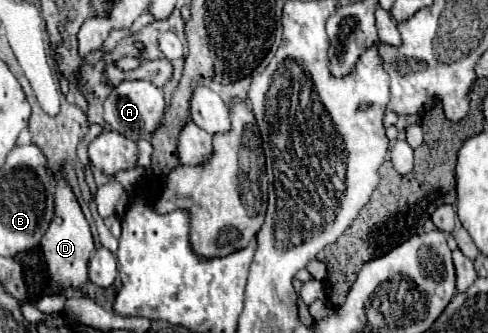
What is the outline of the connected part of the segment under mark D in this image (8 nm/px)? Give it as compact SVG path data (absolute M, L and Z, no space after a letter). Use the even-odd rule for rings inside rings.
M58 179L56 193L54 193L54 217L50 221L48 231L44 233L40 241L48 271L52 275L52 289L54 293L60 293L60 287L82 287L88 279L88 259L94 251L94 239L88 227L88 221L80 209L80 203L66 185L64 179Z

